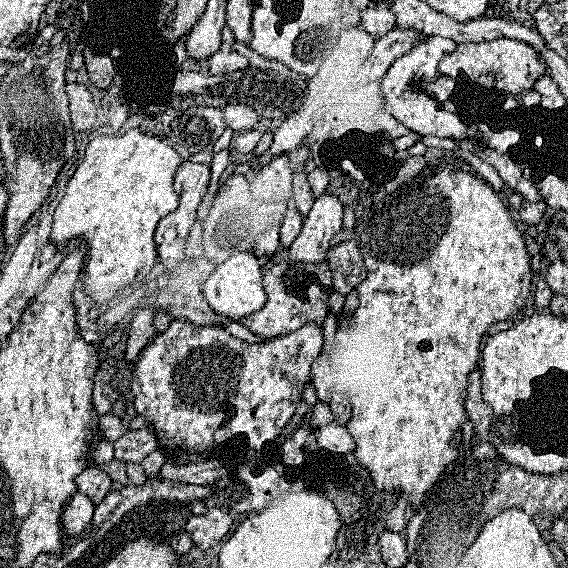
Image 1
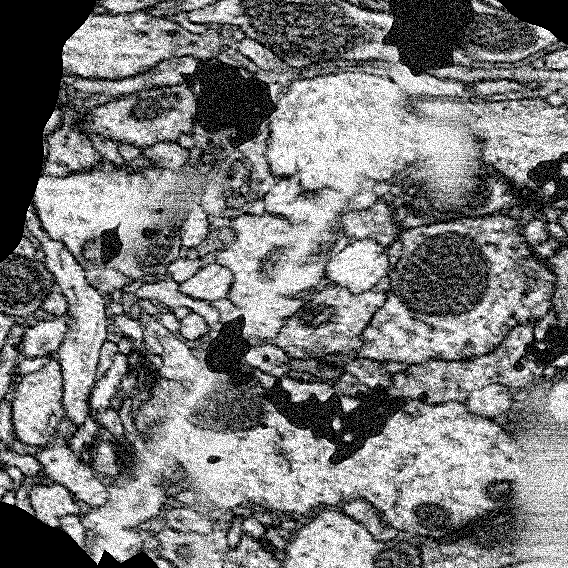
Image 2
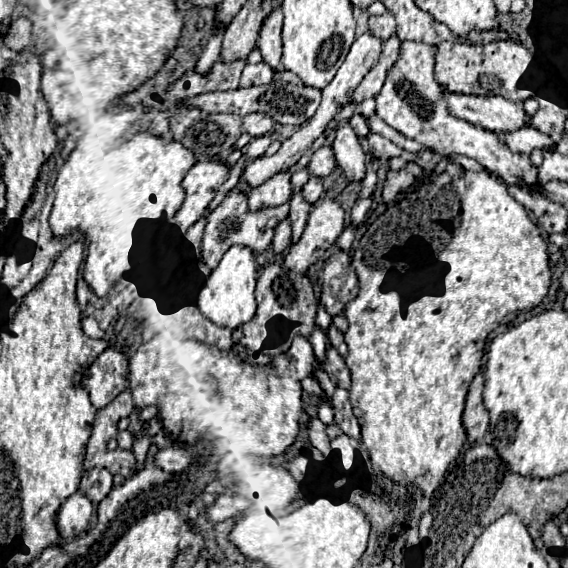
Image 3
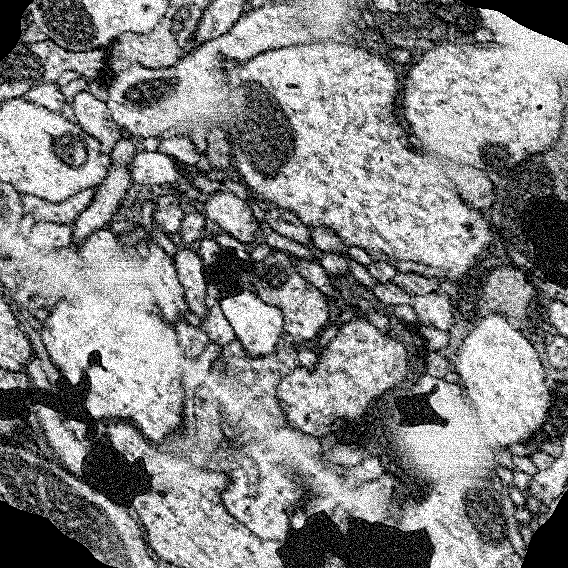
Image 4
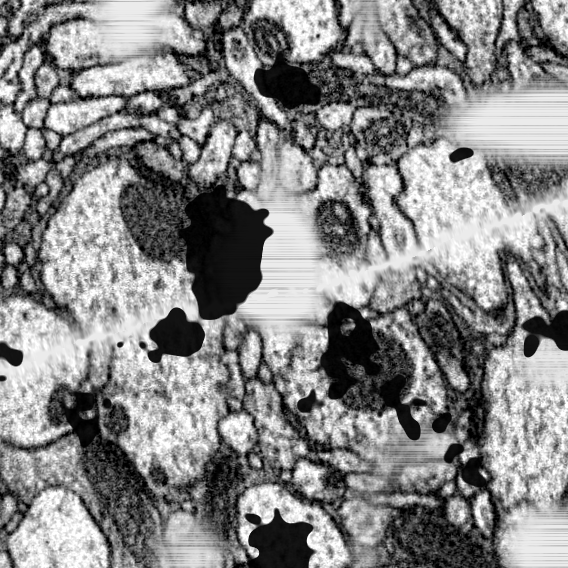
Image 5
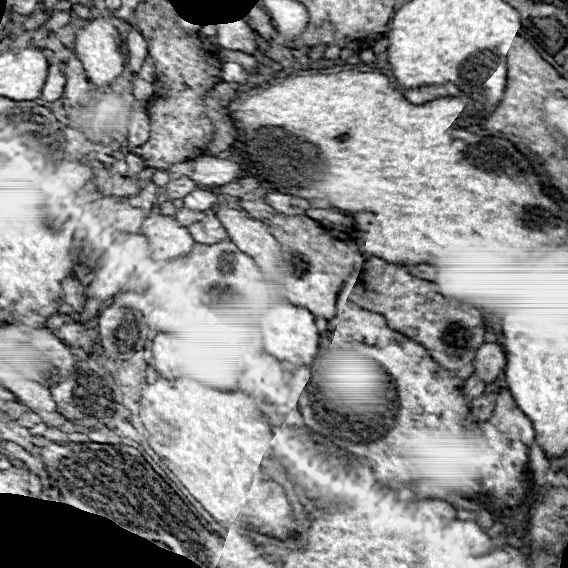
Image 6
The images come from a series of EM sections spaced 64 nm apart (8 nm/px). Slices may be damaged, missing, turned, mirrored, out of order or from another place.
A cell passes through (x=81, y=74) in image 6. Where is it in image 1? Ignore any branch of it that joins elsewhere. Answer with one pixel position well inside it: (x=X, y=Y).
(x=386, y=50)

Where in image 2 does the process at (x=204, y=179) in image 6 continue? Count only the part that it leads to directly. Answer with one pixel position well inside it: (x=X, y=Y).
(x=179, y=361)

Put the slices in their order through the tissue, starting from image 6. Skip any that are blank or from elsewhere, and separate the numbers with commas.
6, 2, 5, 1, 3, 4

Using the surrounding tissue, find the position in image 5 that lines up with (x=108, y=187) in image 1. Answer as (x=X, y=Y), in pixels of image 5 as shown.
(x=463, y=194)

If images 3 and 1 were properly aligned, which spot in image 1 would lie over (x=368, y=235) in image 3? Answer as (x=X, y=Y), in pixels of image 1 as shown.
(x=371, y=222)

